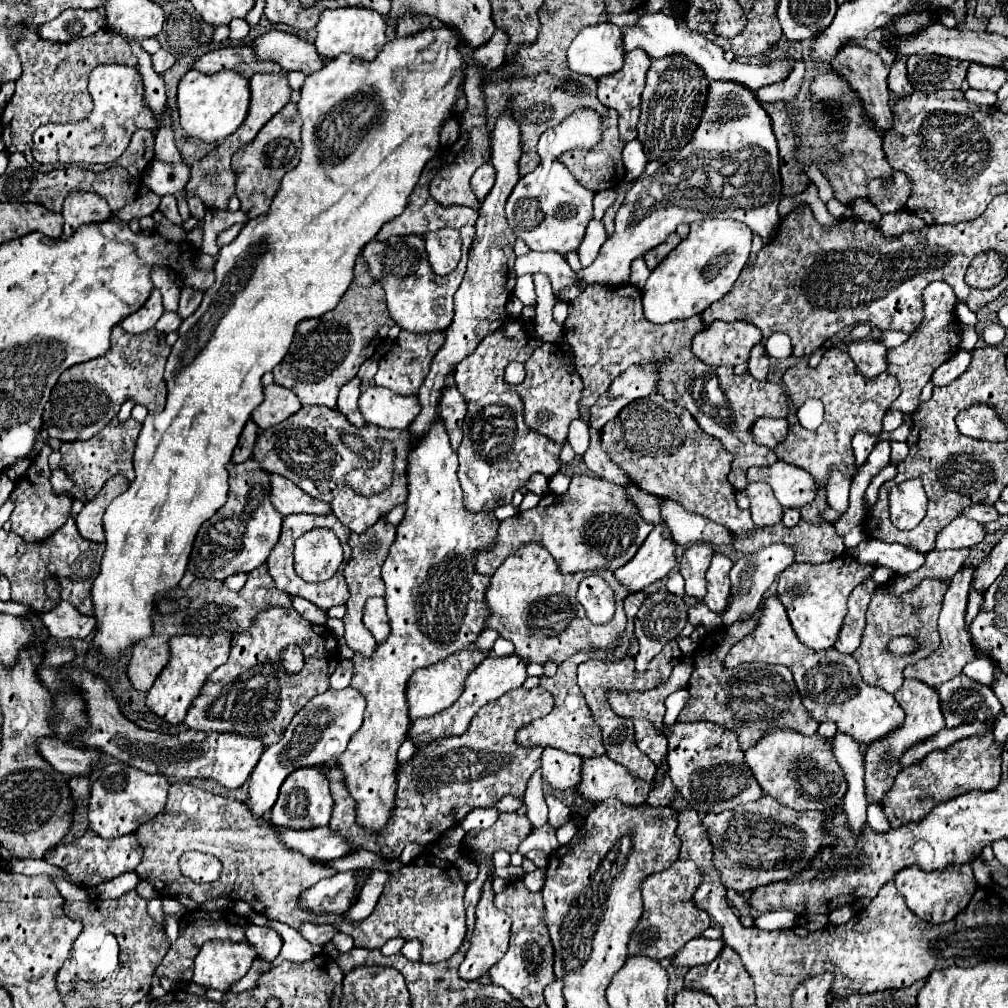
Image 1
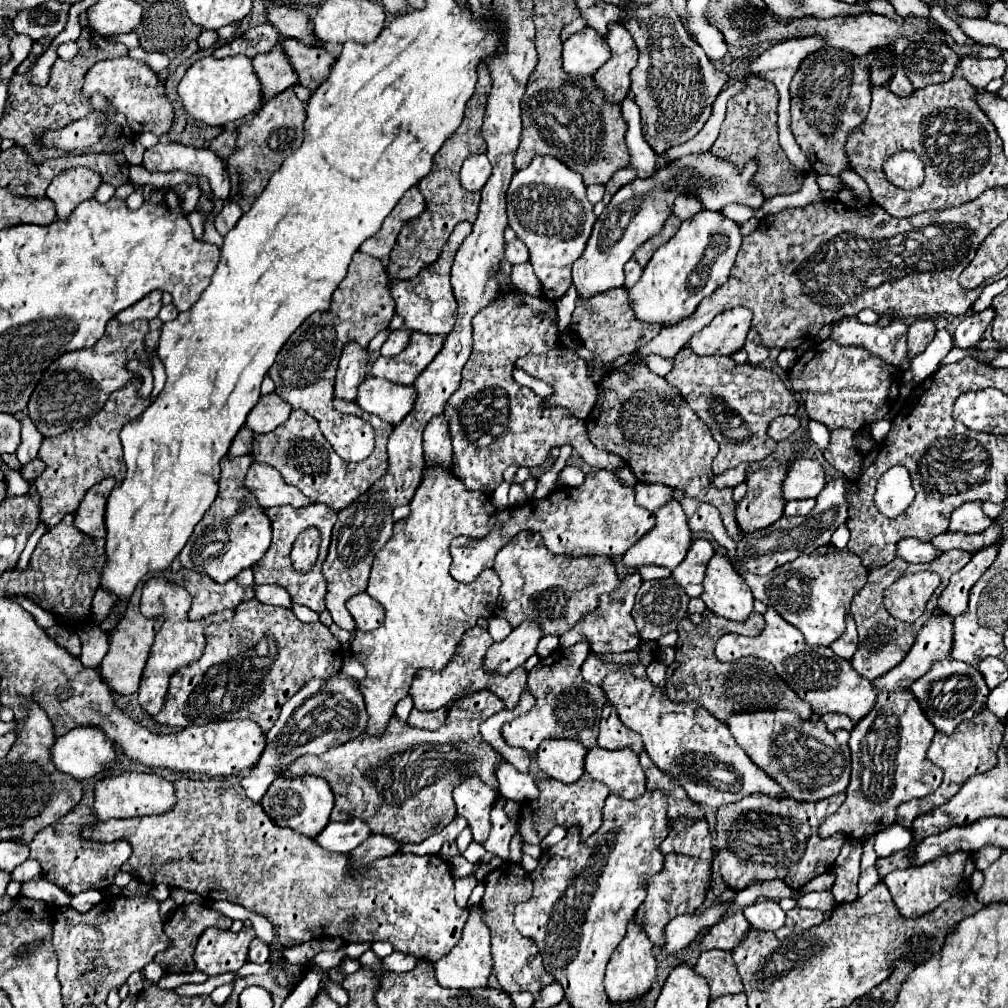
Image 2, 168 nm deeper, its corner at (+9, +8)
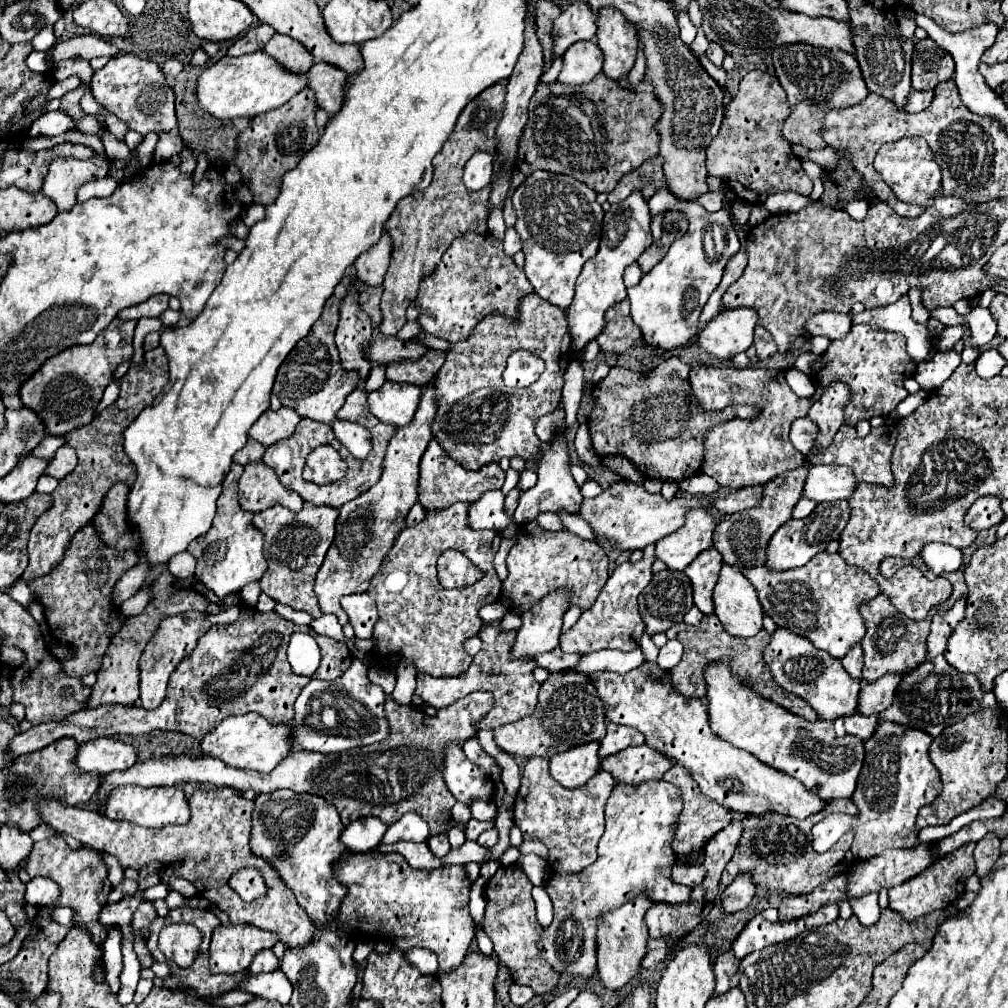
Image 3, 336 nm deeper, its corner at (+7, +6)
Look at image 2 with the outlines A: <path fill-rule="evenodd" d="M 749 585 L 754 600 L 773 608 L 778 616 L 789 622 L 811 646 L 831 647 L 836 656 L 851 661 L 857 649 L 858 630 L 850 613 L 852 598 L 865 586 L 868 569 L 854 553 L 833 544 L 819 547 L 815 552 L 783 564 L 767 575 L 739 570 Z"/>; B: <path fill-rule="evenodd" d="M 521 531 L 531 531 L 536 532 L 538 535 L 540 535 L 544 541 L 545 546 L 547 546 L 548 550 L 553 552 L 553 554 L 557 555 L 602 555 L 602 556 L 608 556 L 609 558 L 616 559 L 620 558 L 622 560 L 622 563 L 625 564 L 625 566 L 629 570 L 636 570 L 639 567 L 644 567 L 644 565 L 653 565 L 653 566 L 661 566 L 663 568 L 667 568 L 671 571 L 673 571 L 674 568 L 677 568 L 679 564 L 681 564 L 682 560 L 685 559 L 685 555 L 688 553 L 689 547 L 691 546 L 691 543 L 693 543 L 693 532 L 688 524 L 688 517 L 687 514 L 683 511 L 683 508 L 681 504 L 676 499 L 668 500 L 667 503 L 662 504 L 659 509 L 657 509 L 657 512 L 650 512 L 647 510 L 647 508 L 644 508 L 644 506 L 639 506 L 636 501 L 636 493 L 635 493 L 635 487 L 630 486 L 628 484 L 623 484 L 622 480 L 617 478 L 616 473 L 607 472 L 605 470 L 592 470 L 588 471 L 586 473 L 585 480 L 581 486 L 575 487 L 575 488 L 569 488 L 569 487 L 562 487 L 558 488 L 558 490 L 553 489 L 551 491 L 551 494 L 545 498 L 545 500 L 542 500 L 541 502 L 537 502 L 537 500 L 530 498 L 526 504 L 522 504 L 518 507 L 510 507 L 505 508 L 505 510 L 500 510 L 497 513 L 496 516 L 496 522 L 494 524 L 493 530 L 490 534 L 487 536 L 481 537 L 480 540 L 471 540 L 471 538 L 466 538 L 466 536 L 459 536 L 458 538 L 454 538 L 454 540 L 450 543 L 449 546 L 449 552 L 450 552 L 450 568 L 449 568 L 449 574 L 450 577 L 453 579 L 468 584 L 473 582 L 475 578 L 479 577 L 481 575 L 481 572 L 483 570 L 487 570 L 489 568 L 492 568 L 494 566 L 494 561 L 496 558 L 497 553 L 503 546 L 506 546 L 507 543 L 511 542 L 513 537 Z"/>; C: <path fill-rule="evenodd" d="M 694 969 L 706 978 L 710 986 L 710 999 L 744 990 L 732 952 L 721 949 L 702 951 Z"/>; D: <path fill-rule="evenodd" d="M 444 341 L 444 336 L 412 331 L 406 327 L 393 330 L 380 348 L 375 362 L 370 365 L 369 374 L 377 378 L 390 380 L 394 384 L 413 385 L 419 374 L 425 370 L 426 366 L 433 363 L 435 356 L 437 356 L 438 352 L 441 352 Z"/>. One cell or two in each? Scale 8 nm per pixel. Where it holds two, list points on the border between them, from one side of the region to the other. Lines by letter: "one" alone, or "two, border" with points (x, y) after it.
A: two, border (849, 614), (845, 618), (844, 631), (829, 646)
B: two, border (655, 513), (653, 527), (619, 557)
C: one
D: two, border (413, 331), (409, 342), (396, 355), (383, 356), (378, 354)

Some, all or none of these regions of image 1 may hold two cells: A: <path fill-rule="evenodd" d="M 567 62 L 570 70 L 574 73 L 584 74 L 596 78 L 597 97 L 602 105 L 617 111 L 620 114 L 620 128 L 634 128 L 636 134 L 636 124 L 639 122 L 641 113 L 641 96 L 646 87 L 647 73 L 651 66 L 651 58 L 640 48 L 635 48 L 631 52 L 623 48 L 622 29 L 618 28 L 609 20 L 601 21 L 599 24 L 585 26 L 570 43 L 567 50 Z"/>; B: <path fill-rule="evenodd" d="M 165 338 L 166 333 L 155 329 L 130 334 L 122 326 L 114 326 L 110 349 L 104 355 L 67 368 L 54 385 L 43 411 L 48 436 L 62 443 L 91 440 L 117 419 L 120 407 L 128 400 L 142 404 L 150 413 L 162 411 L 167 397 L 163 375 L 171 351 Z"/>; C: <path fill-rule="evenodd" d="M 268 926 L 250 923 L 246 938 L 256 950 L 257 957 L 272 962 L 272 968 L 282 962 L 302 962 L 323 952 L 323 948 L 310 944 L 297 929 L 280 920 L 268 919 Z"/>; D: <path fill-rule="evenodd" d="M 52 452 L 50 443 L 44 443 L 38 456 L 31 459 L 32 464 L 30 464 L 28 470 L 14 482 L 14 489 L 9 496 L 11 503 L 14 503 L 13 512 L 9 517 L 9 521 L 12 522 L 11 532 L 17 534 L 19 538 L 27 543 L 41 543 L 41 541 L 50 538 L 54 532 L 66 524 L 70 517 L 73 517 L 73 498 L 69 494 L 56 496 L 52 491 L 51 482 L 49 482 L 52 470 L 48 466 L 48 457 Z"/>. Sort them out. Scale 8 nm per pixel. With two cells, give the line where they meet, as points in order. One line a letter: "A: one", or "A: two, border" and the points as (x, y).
A: two, border (626, 51), (623, 55), (623, 63), (620, 69), (603, 75), (598, 80)
B: one
C: two, border (269, 927), (276, 931), (282, 940), (280, 951), (272, 962)
D: one

